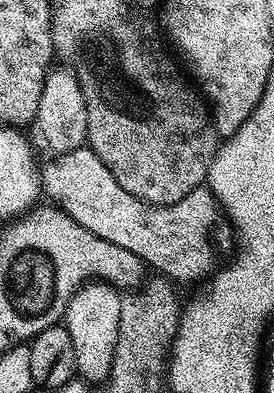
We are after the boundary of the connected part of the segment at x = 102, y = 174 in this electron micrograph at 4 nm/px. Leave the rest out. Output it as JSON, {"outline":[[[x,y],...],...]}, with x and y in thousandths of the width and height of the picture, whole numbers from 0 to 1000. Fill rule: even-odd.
{"outline":[[[307,372],[263,387],[223,387],[190,394],[182,405],[186,410],[150,427],[150,478],[164,499],[186,506],[175,511],[197,527],[223,532],[252,555],[266,555],[266,565],[310,575],[318,590],[354,595],[354,606],[383,606],[398,618],[500,646],[522,659],[526,674],[551,679],[555,672],[577,700],[628,718],[737,715],[788,679],[785,631],[770,623],[770,598],[785,590],[785,611],[799,621],[821,618],[836,606],[847,608],[847,573],[807,555],[799,511],[752,473],[704,481],[642,519],[536,519],[522,509],[485,504],[485,494],[471,494],[471,483],[456,483],[442,463],[412,453],[383,412],[369,412],[369,402],[354,402],[354,392],[336,387],[328,374]]]}

